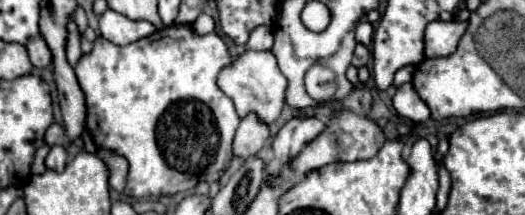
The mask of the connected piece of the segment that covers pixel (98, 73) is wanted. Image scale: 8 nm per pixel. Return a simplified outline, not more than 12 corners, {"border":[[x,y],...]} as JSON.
{"border":[[169,25],[75,67],[125,195],[217,181],[233,159],[217,33]]}

